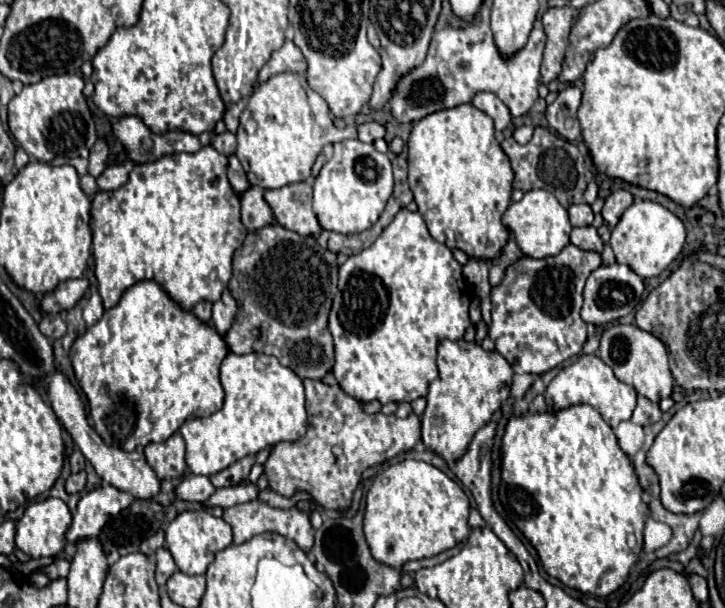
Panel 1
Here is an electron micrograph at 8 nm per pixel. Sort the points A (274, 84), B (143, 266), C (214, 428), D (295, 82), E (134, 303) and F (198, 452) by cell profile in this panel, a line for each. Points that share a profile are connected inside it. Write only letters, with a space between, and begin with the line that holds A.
A D
B
C F
E

